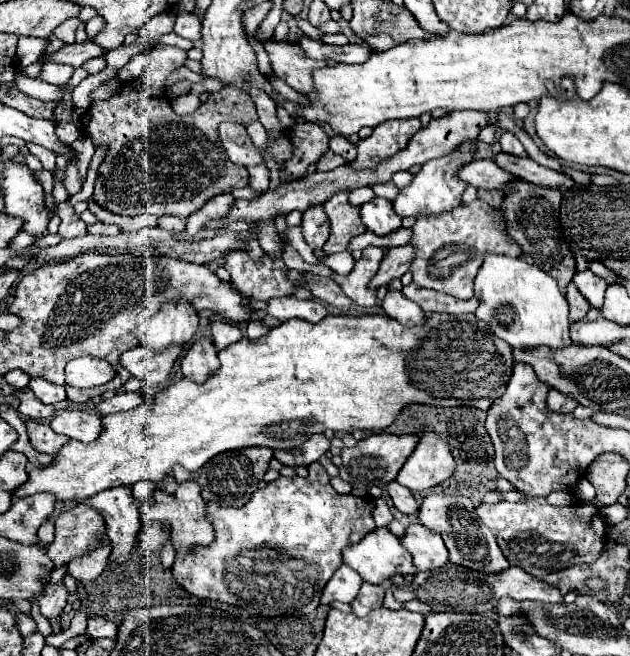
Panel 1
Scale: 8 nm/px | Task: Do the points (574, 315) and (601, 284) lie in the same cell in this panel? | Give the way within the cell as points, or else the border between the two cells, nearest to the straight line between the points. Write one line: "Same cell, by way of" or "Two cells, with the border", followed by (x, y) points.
Two cells, with the border (572, 282), (577, 286), (577, 289), (581, 292), (581, 295), (583, 295), (583, 297), (585, 297), (585, 299), (589, 301), (590, 306), (592, 307)

